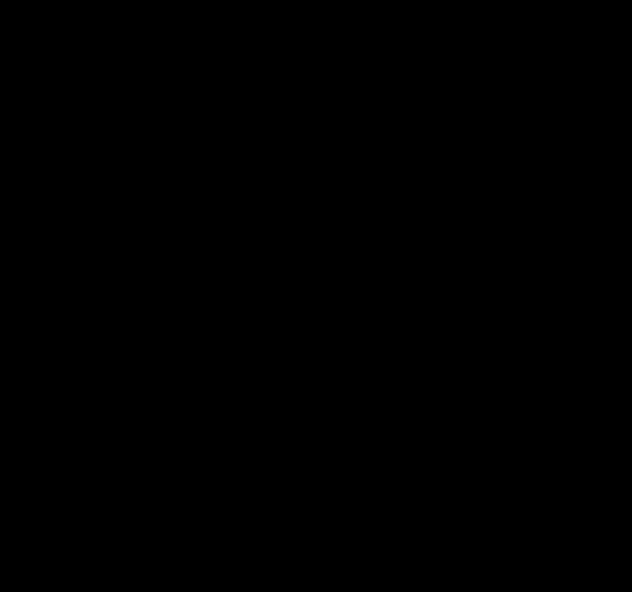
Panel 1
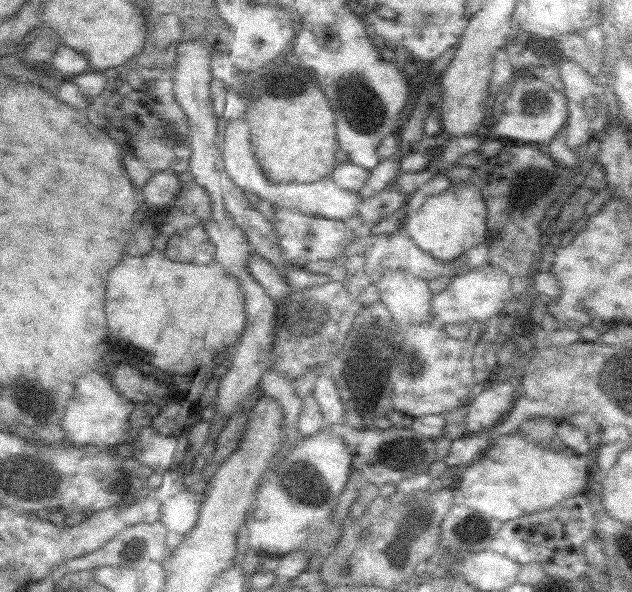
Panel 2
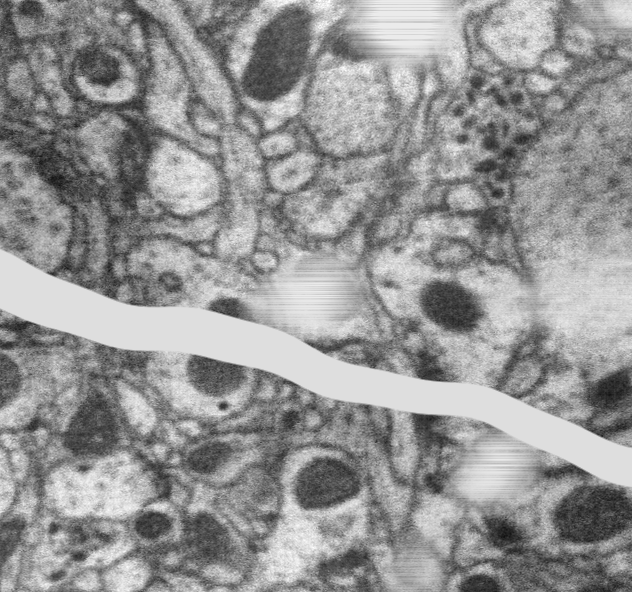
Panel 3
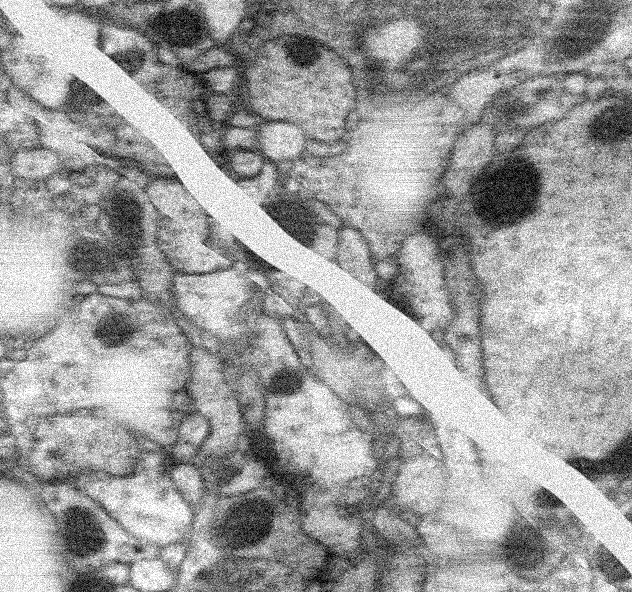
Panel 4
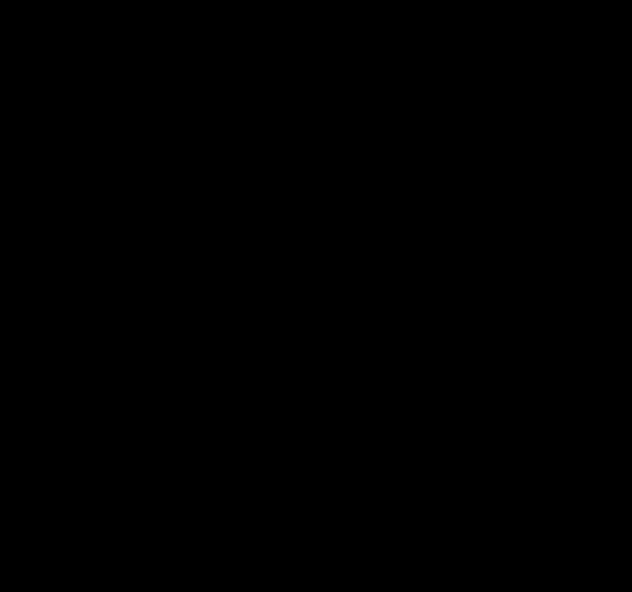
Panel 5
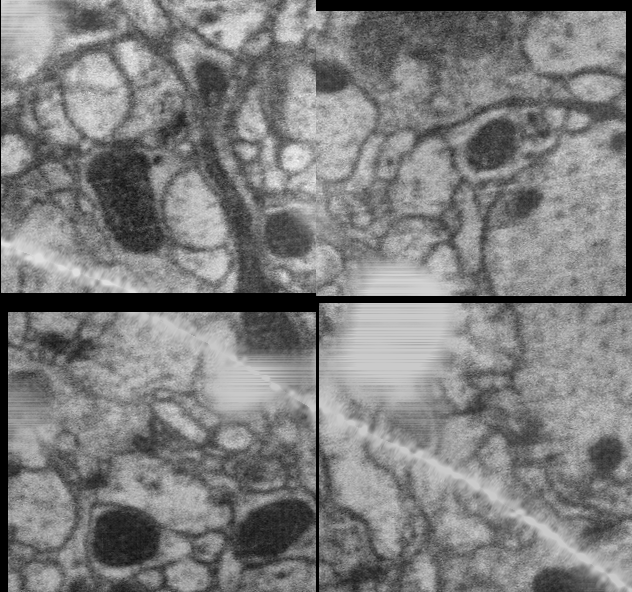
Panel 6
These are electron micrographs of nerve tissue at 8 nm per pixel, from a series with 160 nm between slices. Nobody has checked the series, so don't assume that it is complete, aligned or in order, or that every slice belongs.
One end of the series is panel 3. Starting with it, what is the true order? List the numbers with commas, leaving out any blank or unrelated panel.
3, 2, 6, 4

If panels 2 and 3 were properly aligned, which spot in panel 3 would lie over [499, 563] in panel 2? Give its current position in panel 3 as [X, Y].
[124, 565]

